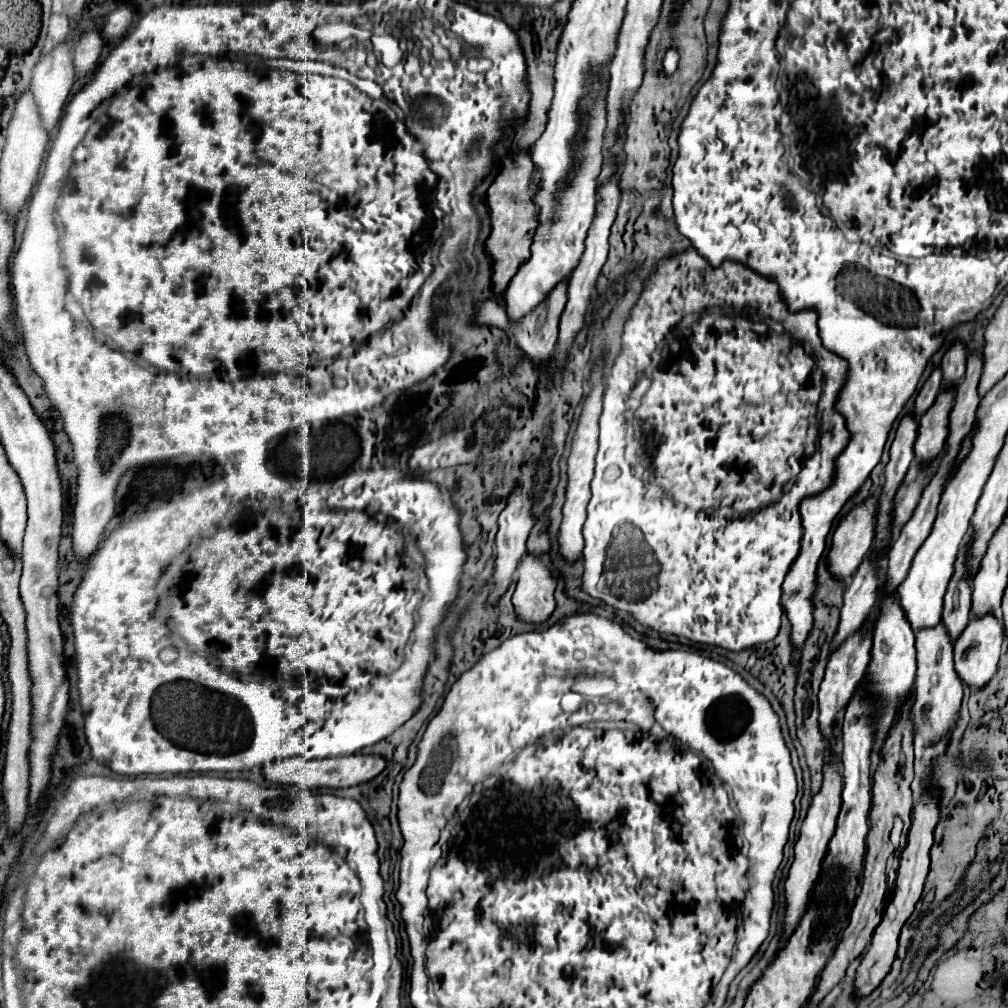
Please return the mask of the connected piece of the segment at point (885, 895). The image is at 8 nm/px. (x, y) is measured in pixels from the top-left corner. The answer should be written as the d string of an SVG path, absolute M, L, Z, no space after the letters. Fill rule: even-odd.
M907 704L901 708L899 720L895 724L895 730L891 730L883 750L881 750L881 760L877 764L877 770L873 772L873 804L871 804L871 814L869 814L869 834L867 834L867 856L865 856L865 870L863 870L863 884L861 884L861 894L851 910L849 924L843 930L843 938L839 946L835 948L835 954L827 962L825 970L819 976L819 984L815 988L815 994L811 996L813 1006L823 1000L831 988L845 976L845 970L853 958L863 954L867 944L871 942L873 930L879 926L885 906L889 902L889 896L895 886L895 876L899 868L899 856L901 850L907 844L907 830L911 826L909 814L911 814L911 782L913 782L913 736L911 736L911 722L907 720ZM899 814L903 816L905 828L901 834L899 844L891 844L891 828L893 828L893 816Z

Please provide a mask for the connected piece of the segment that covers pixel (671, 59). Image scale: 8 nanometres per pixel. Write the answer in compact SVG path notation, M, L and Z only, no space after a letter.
M671 46L665 50L663 54L663 60L661 60L661 66L663 66L663 74L665 76L671 76L675 70L677 70L677 62L679 62L679 54L677 50Z

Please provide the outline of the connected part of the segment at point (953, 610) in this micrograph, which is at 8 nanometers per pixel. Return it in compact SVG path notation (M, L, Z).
M959 552L957 562L955 562L955 576L951 578L951 584L947 588L947 596L945 596L945 606L943 606L943 626L951 638L951 642L955 642L967 622L969 622L969 614L971 614L971 584L967 584L967 576L963 576L963 554Z

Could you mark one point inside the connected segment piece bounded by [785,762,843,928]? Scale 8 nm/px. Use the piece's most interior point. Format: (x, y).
(818, 827)

